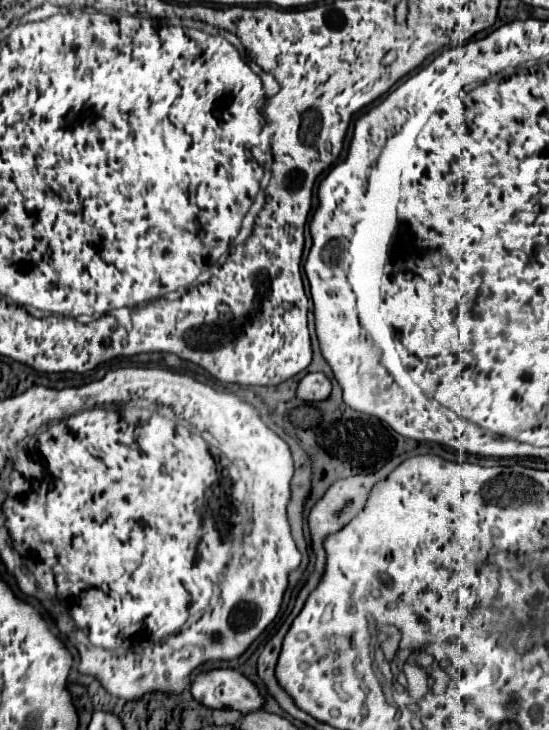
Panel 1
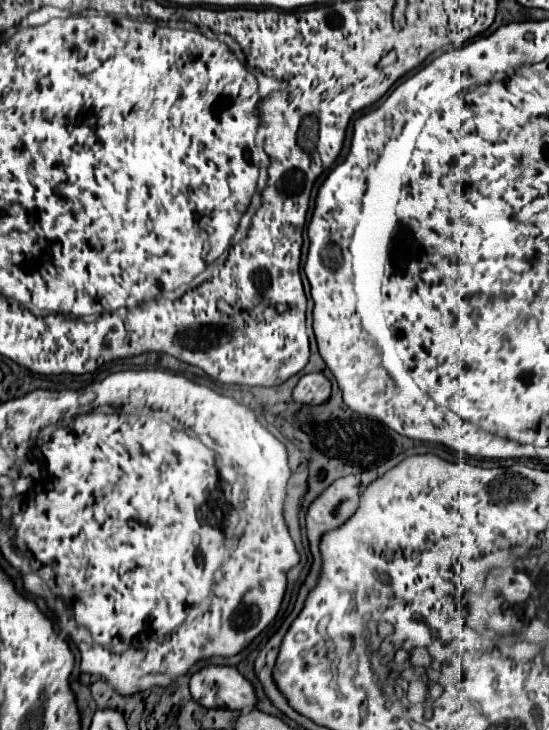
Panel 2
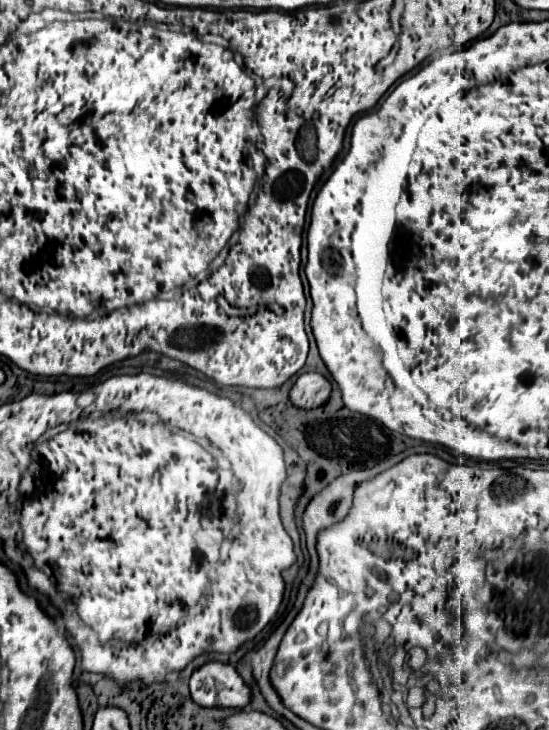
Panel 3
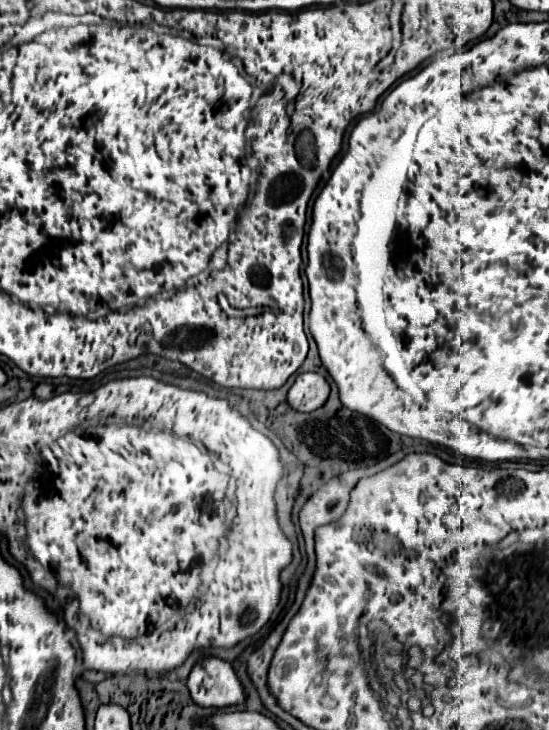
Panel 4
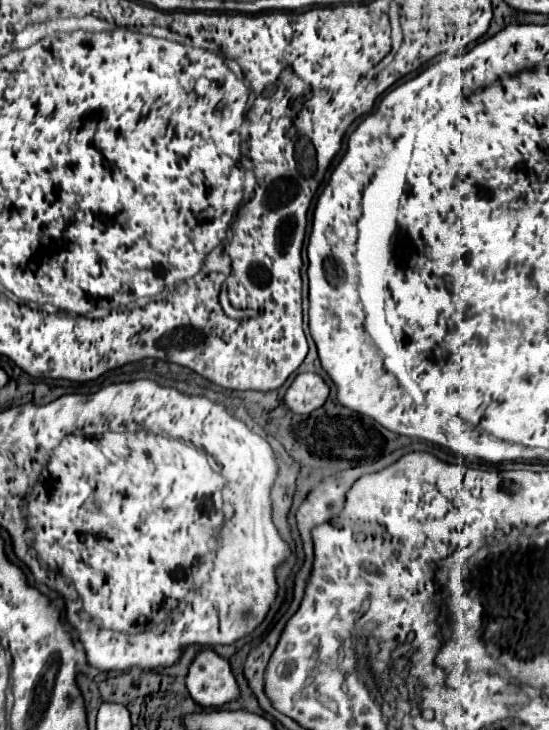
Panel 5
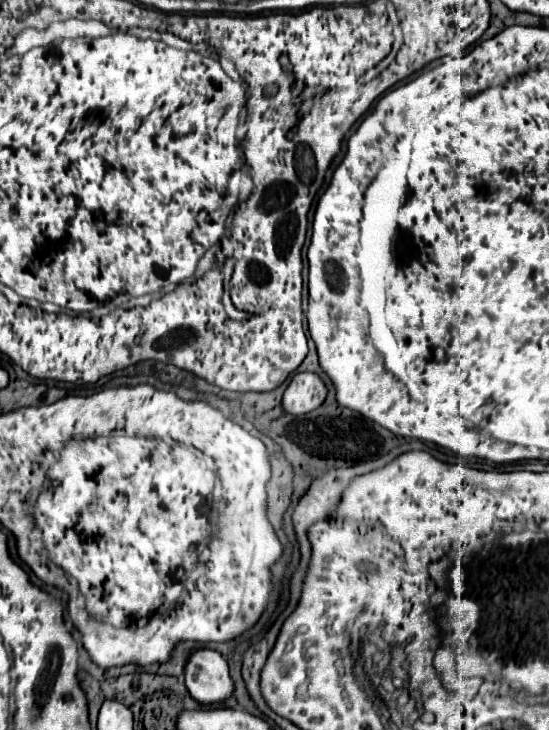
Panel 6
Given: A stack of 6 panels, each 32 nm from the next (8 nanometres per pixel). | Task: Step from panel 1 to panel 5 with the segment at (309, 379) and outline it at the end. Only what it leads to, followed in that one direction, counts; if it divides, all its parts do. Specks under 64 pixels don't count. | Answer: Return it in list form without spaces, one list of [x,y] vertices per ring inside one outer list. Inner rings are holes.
[[[316,373],[298,374],[288,388],[284,402],[296,414],[308,414],[320,408],[328,398],[330,388]]]

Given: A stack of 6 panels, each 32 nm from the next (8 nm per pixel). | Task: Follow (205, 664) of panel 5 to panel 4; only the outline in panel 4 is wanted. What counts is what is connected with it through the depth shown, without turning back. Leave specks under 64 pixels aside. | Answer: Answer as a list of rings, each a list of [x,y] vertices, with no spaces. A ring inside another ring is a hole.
[[[218,658],[196,664],[188,676],[188,688],[198,706],[224,708],[246,702],[246,690],[234,668]]]

